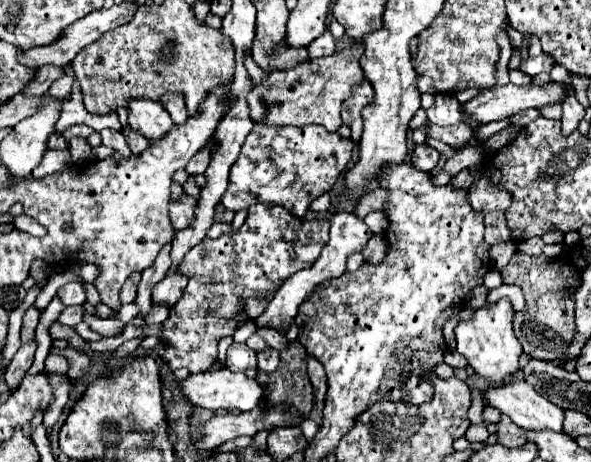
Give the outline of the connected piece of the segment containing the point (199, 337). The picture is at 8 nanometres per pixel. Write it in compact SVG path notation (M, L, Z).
M269 203L249 207L249 215L239 229L231 229L217 239L203 239L177 267L177 273L187 275L189 283L179 303L171 307L169 317L161 323L159 345L151 355L167 363L171 371L181 367L187 367L189 373L209 371L217 361L217 343L223 337L231 337L237 327L253 319L247 311L247 295L251 295L251 301L259 301L261 311L283 285L283 279L315 263L323 249L323 243L317 239L327 237L327 219L301 221L283 211L283 207Z

